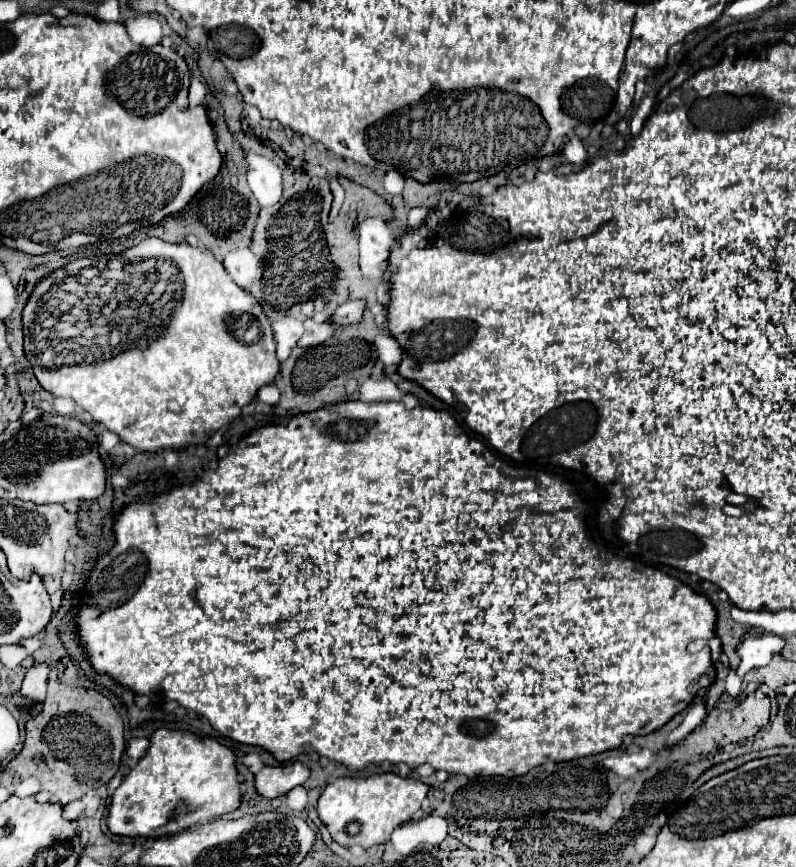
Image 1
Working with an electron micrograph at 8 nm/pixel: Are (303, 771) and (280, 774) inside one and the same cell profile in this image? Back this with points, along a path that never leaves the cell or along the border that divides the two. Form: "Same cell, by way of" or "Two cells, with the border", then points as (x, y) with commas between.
Same cell, by way of (291, 777)

